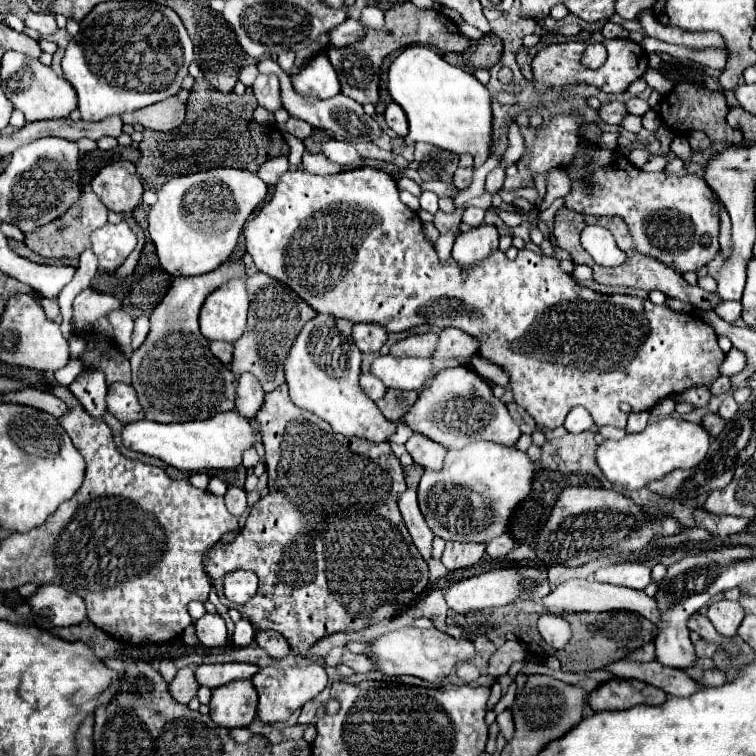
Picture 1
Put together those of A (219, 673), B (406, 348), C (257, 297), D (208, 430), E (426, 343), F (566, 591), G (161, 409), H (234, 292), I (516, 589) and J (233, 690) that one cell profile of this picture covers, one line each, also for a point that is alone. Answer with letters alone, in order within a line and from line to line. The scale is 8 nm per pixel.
A
B E
C
D
F
G
H
I
J

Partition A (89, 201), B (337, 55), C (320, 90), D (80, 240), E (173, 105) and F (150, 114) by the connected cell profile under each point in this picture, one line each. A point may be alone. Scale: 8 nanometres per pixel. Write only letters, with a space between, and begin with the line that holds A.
A D
B
C
E F

